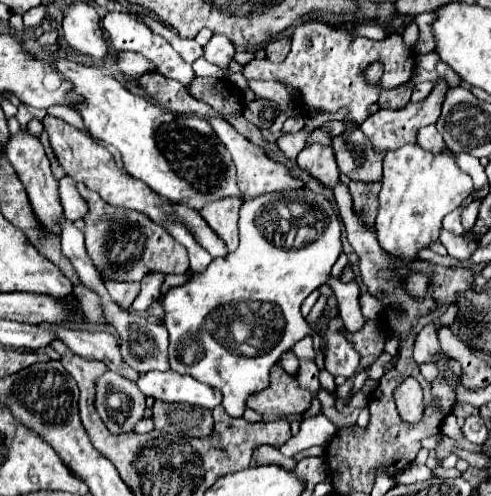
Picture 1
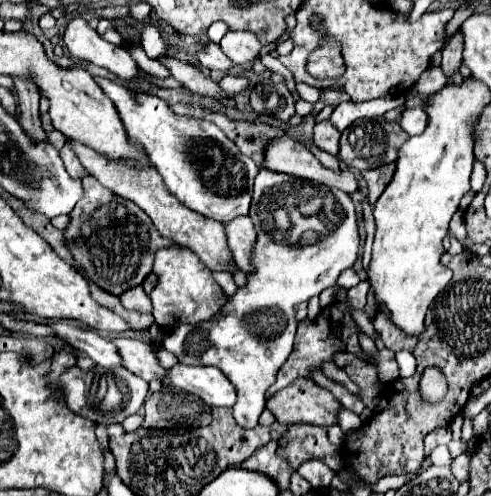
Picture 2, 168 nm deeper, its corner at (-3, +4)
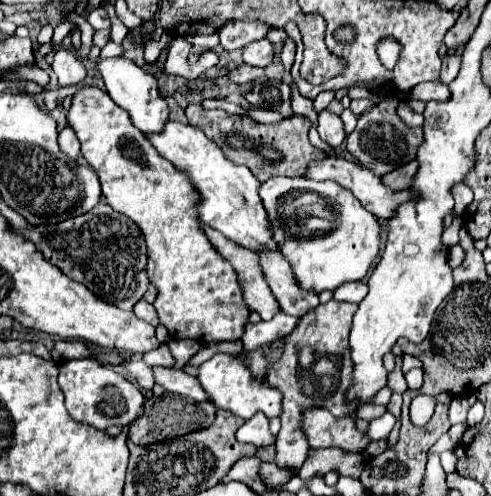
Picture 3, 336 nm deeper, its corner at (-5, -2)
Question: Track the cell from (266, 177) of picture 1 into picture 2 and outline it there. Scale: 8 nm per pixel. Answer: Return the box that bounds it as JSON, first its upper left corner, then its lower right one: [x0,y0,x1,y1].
[264,137,360,193]

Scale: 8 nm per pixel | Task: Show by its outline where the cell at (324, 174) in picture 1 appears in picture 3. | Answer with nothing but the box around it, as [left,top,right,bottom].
[318,111,346,147]

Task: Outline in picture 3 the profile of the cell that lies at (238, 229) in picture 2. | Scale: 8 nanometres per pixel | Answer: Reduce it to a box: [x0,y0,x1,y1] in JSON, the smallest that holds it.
[256,249,318,317]

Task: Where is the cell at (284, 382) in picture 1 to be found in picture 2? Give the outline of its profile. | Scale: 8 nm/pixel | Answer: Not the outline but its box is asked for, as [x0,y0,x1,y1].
[268,379,340,425]

